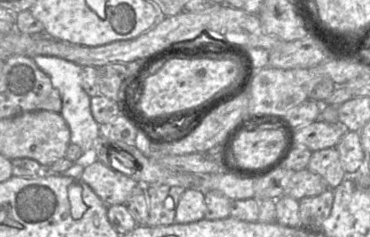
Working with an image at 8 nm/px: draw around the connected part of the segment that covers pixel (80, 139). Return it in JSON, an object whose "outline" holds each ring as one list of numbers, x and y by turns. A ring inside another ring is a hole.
{"outline":[[38,55,33,60,50,77,53,87,60,93,62,98,60,114,69,126,71,143,78,145,83,152,92,152,93,143,100,136,100,125,95,121,91,113,91,97,82,87,81,73,83,67,55,56]]}

